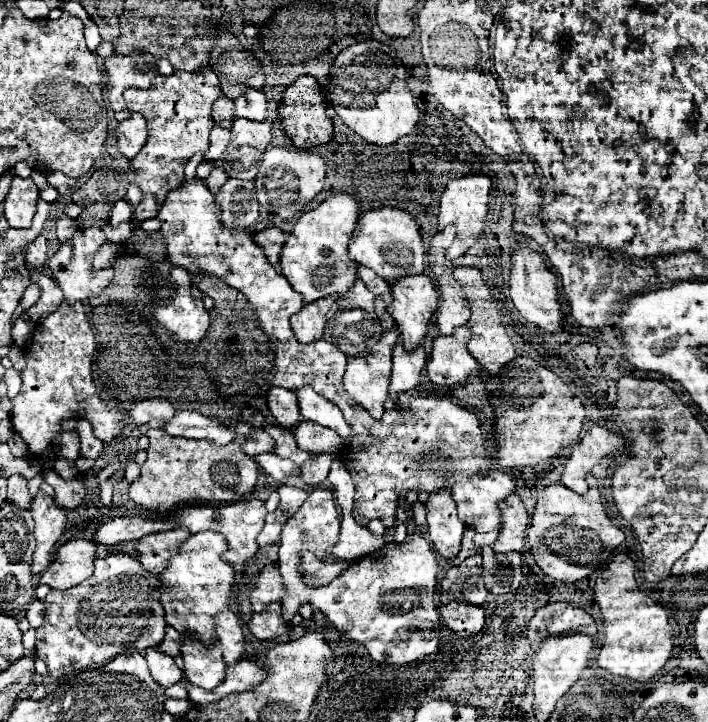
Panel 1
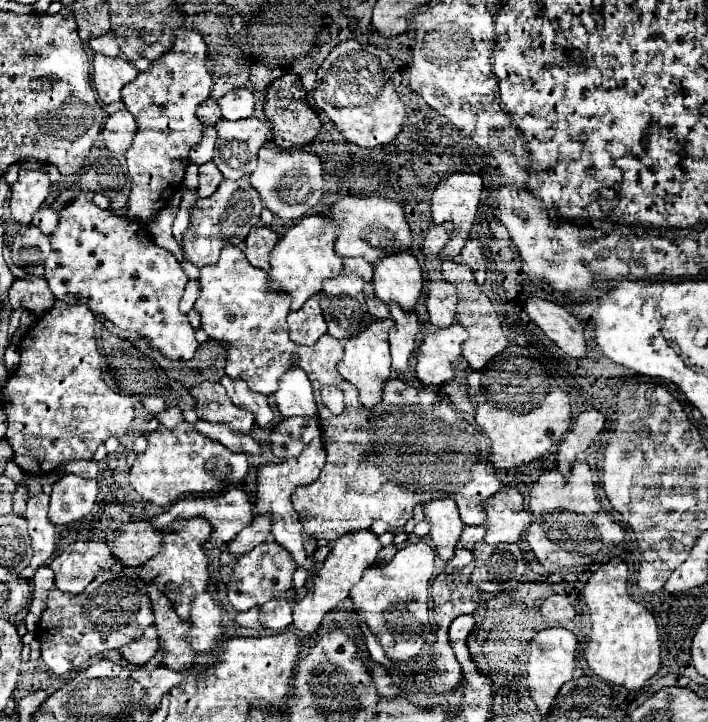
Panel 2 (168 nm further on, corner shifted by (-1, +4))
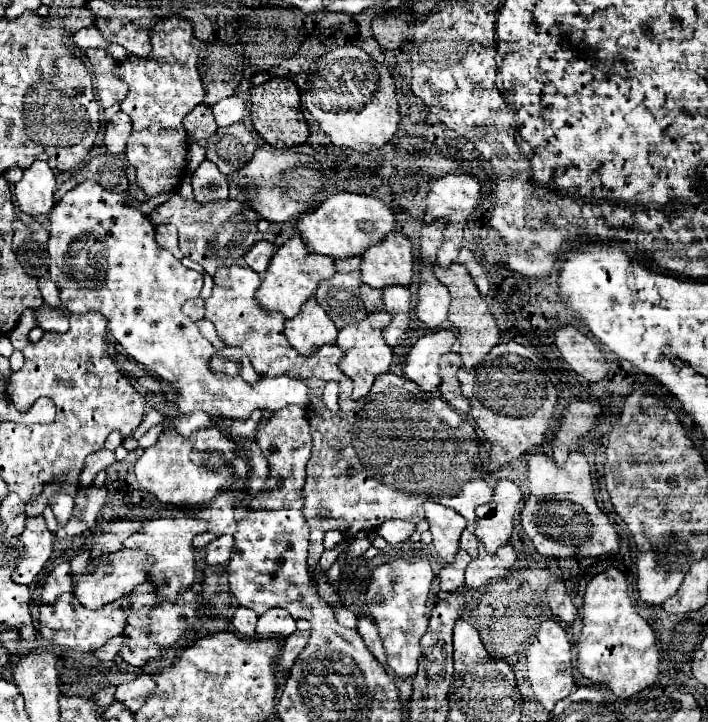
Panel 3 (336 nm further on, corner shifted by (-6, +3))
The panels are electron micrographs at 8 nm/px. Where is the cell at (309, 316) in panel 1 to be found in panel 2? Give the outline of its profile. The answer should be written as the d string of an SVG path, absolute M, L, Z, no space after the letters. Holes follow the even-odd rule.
M319 294L311 296L301 310L289 312L287 324L289 324L289 338L295 344L313 346L323 334L327 334L327 324L319 308Z

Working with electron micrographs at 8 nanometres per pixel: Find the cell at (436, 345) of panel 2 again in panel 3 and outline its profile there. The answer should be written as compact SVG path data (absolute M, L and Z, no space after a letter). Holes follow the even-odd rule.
M440 329L414 343L408 353L404 375L410 377L422 391L434 391L440 383L440 359L444 353L452 351L458 341L456 331Z

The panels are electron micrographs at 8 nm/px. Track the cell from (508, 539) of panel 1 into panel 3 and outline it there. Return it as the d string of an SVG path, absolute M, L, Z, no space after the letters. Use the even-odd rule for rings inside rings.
M498 481L490 503L476 509L478 527L476 537L484 543L488 553L496 553L498 547L510 541L512 529L524 509L524 495L512 481Z

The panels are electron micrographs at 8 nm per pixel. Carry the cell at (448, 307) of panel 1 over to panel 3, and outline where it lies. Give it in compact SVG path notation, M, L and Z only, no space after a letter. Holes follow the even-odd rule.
M438 279L422 281L418 289L418 305L416 315L430 329L440 329L448 321L448 305L450 293Z

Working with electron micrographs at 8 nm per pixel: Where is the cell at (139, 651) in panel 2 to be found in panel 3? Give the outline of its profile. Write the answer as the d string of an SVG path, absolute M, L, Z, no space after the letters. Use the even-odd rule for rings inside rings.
M114 637L108 645L104 645L104 649L96 651L94 655L98 659L104 659L104 661L114 661L120 655L120 649L122 649L122 639L120 637Z

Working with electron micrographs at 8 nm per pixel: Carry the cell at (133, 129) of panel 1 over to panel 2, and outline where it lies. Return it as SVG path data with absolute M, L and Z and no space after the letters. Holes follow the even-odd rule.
M119 110L107 118L107 122L103 126L103 142L105 142L107 150L125 154L135 138L135 132L137 132L137 122L131 116L131 112Z

